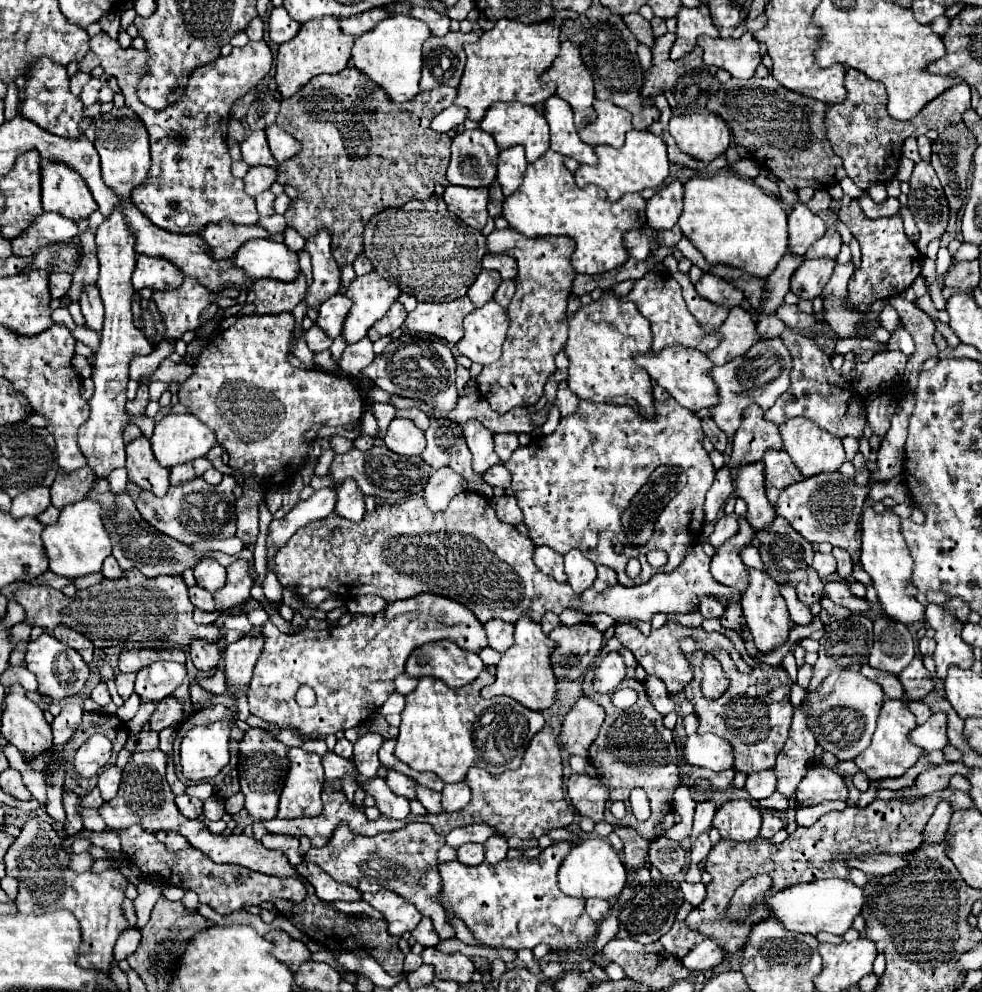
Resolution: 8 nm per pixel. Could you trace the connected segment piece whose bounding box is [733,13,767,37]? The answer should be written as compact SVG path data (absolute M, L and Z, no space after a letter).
M761 13L757 19L745 19L737 29L735 29L735 33L733 33L733 37L741 37L743 33L747 33L747 31L751 31L751 33L755 33L755 31L759 31L759 29L763 29L767 25L767 17Z

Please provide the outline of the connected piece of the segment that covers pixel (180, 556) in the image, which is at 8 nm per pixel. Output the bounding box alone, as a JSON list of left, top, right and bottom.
[89,479,199,577]

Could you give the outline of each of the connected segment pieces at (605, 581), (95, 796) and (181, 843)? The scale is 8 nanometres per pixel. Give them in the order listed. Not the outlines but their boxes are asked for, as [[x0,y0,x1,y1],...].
[[593,565,615,593],[81,789,103,809],[165,833,189,851]]

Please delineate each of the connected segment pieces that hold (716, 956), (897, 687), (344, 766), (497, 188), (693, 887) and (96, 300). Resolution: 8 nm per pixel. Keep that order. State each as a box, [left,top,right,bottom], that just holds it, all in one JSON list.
[[681,939,723,971],[861,665,903,699],[321,751,357,779],[489,181,505,217],[681,881,705,907],[79,283,103,331]]

